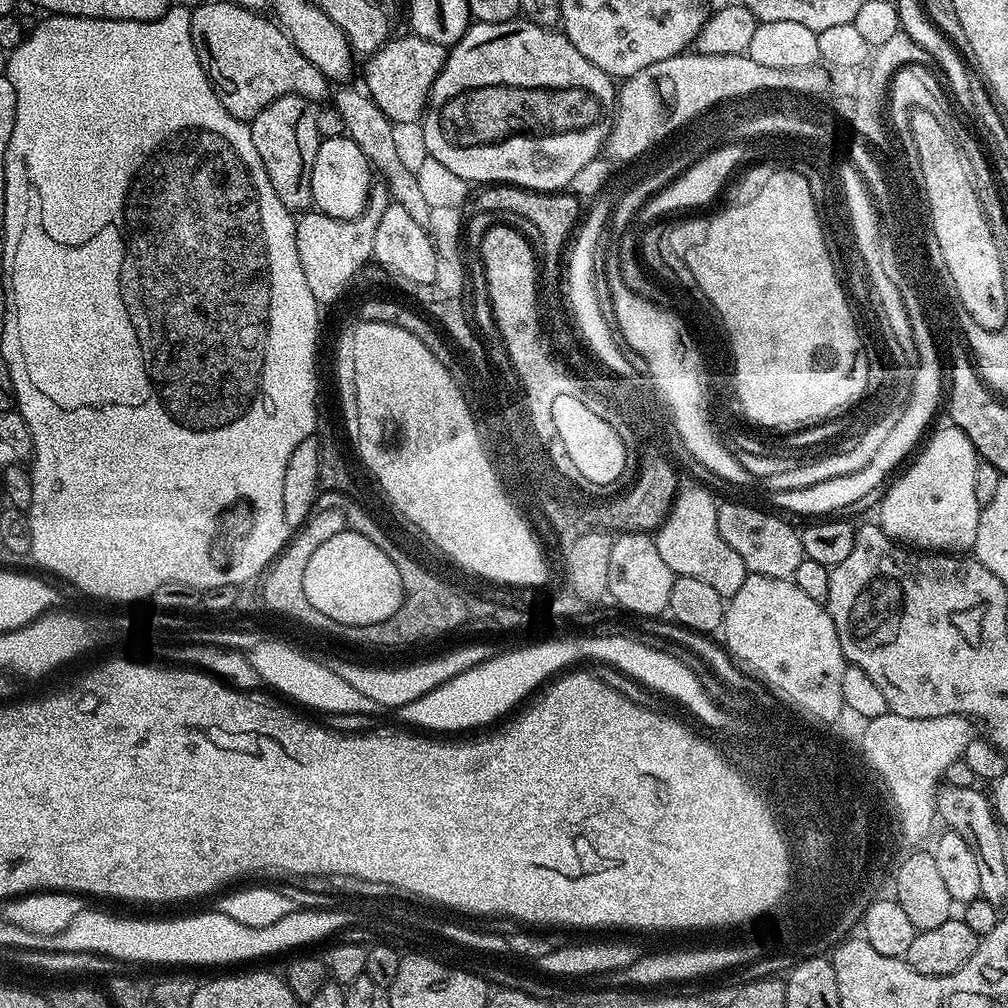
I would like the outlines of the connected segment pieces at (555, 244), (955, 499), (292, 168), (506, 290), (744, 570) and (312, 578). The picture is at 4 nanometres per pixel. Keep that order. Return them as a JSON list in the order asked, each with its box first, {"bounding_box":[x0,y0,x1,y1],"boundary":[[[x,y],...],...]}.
[{"bounding_box":[470,182,581,257],"boundary":[[[492,182],[487,186],[471,193],[470,208],[472,212],[509,212],[522,214],[522,218],[530,218],[530,222],[537,222],[545,239],[548,257],[556,257],[556,252],[561,252],[566,246],[581,219],[581,201],[571,191],[557,190],[555,192],[534,192],[531,188],[518,188],[515,184]]]},{"bounding_box":[878,427,982,554],"boundary":[[[947,427],[938,429],[932,437],[929,435],[928,445],[926,440],[919,449],[920,457],[918,452],[915,459],[903,469],[904,476],[897,475],[887,485],[888,493],[880,504],[880,517],[878,517],[881,530],[897,544],[912,550],[923,550],[928,554],[964,554],[972,550],[978,534],[982,509],[974,490],[974,470],[978,463],[976,447],[972,445],[970,438],[966,438],[966,434],[962,434],[960,428]]]},{"bounding_box":[250,96,322,214],"boundary":[[[283,96],[267,104],[250,121],[254,146],[258,150],[258,158],[262,158],[262,166],[266,166],[270,186],[274,186],[274,194],[278,194],[278,198],[293,214],[313,207],[312,171],[322,139],[318,134],[316,113],[313,101],[301,96]]]},{"bounding_box":[479,224,574,410],"boundary":[[[495,224],[479,237],[480,256],[484,259],[484,280],[496,315],[496,328],[506,344],[507,359],[516,359],[520,375],[524,376],[532,406],[545,410],[548,400],[574,392],[572,379],[548,356],[548,348],[537,332],[536,311],[533,307],[532,258],[516,233],[506,226]]]},{"bounding_box":[654,483,750,598],"boundary":[[[699,483],[690,489],[679,489],[676,499],[672,501],[672,509],[668,511],[668,517],[663,524],[655,529],[654,539],[658,546],[658,554],[662,554],[662,562],[670,566],[670,570],[676,576],[689,576],[690,578],[702,578],[718,590],[718,594],[725,598],[731,598],[742,590],[742,582],[750,575],[747,566],[726,546],[726,538],[718,534],[718,518],[716,510],[718,500],[707,487]]]},{"bounding_box":[304,530,406,626],"boundary":[[[353,530],[334,534],[334,538],[322,542],[322,546],[314,550],[310,562],[306,562],[304,589],[306,598],[310,598],[311,604],[322,610],[326,618],[330,618],[336,624],[348,623],[354,626],[366,626],[367,623],[378,623],[390,618],[405,600],[406,593],[398,566],[378,546],[374,546],[374,542]]]}]

